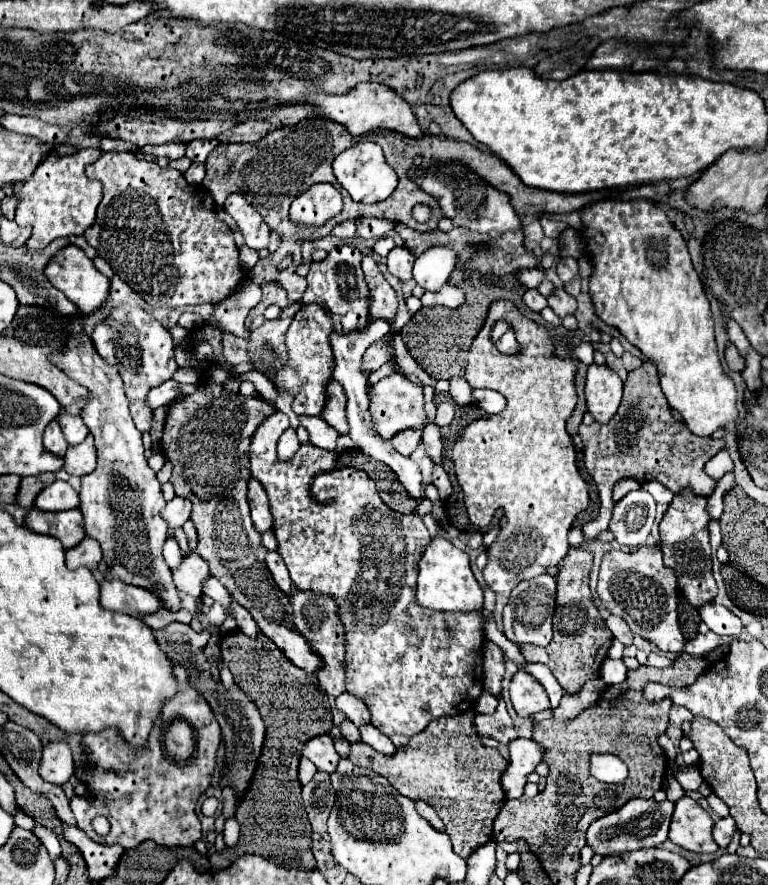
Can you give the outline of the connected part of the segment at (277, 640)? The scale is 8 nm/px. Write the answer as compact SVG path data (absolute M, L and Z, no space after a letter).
M199 381L197 387L199 389L193 395L171 403L161 439L161 449L173 463L171 483L175 495L193 503L191 521L199 535L195 551L209 563L211 575L217 577L231 597L253 615L259 629L285 653L285 657L299 669L315 675L325 663L297 631L289 595L273 583L265 565L267 549L249 517L249 443L255 429L275 413L275 405L263 397L225 393L221 385L207 381Z

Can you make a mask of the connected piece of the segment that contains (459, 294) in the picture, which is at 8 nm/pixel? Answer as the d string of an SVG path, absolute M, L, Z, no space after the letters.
M443 285L439 291L431 293L427 291L423 297L421 297L421 303L423 307L435 307L435 305L447 305L447 307L459 307L461 303L465 301L465 295L461 289L453 287L453 285Z

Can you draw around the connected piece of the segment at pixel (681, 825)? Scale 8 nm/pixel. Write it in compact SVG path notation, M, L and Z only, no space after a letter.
M681 797L675 803L669 839L693 853L715 853L719 845L715 843L713 835L713 819L709 813L691 797Z

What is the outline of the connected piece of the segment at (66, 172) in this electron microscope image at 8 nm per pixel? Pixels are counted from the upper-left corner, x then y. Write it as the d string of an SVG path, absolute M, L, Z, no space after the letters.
M91 147L65 157L49 153L27 181L15 183L15 197L19 199L15 223L29 225L33 229L33 235L25 245L27 249L41 251L51 241L59 237L79 237L93 225L95 211L101 199L101 183L91 181L85 175L85 167L87 163L97 161L102 155L101 151L101 147Z

